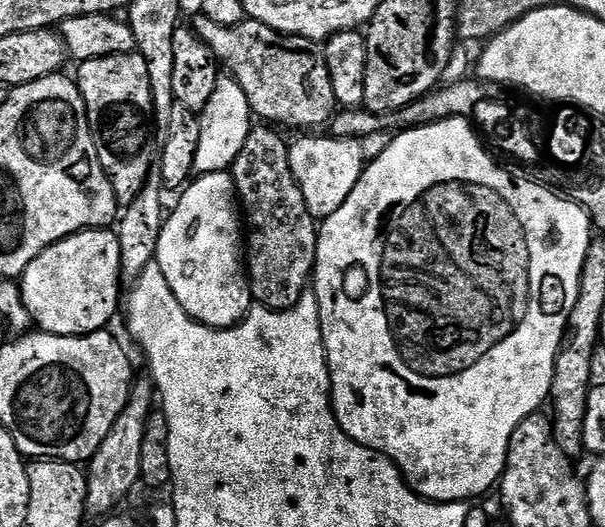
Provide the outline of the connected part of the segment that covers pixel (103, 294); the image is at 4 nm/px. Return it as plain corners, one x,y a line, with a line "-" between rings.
86,229
43,249
19,276
19,286
30,320
46,335
89,335
108,328
123,299
116,230

